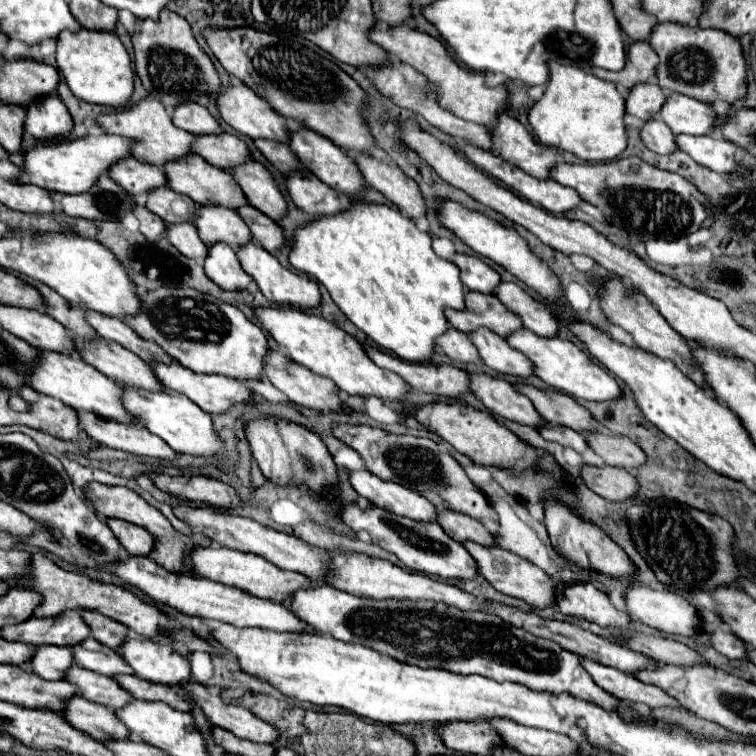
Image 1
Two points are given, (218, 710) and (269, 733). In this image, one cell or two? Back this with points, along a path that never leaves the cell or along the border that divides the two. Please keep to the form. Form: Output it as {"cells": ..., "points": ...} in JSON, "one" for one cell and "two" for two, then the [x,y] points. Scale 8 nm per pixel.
{"cells":"one","points":[[236,723],[267,732]]}

